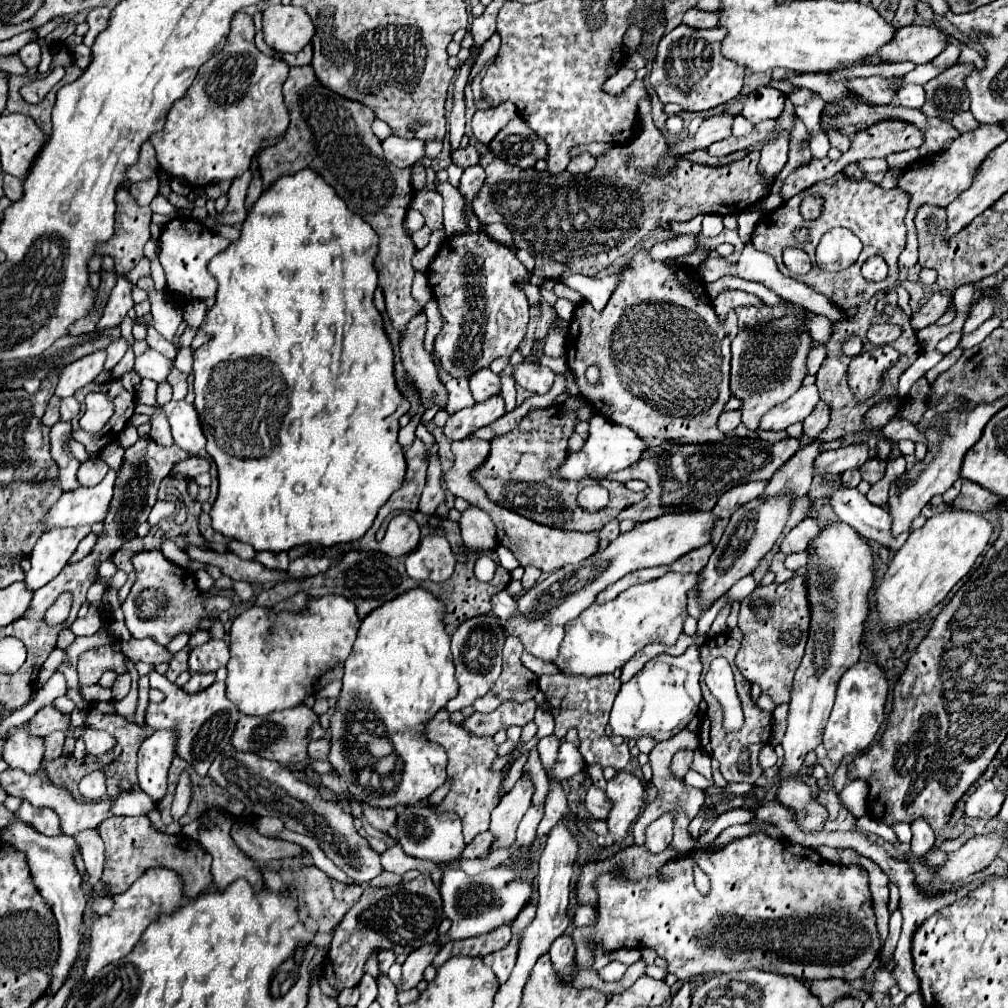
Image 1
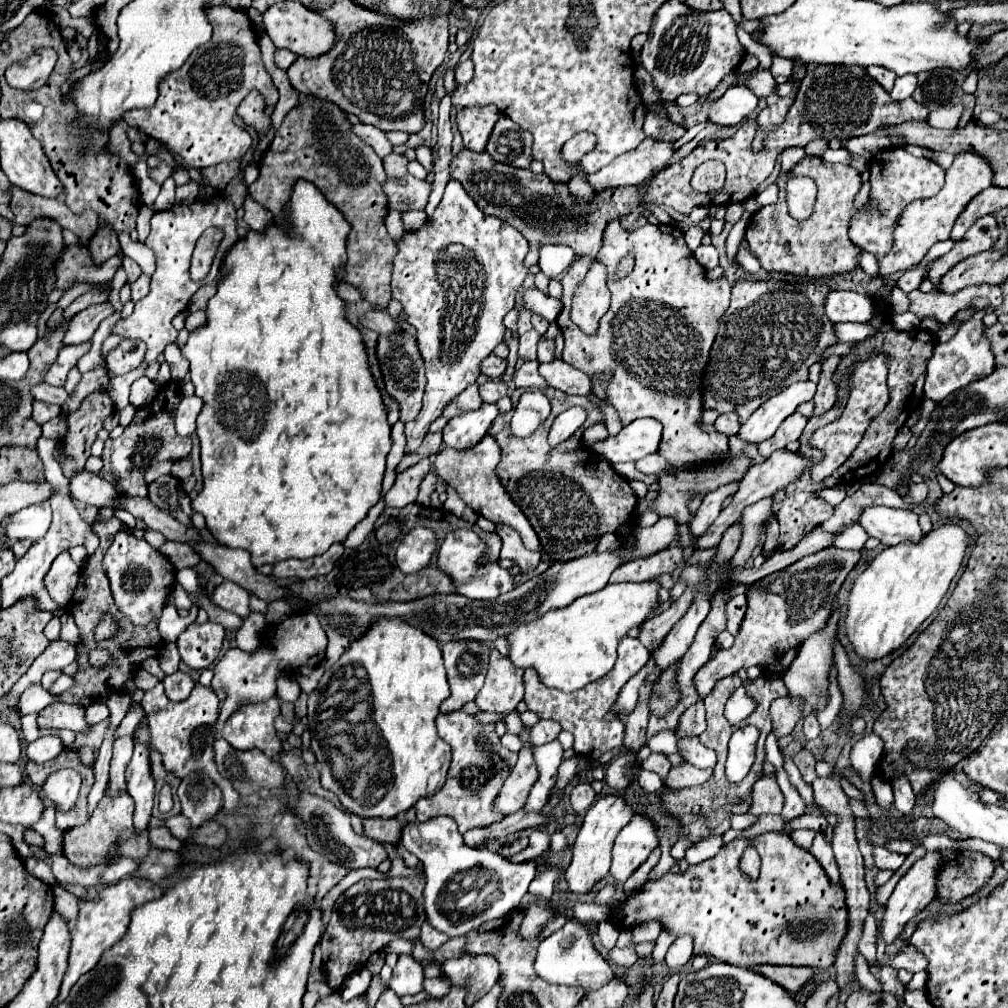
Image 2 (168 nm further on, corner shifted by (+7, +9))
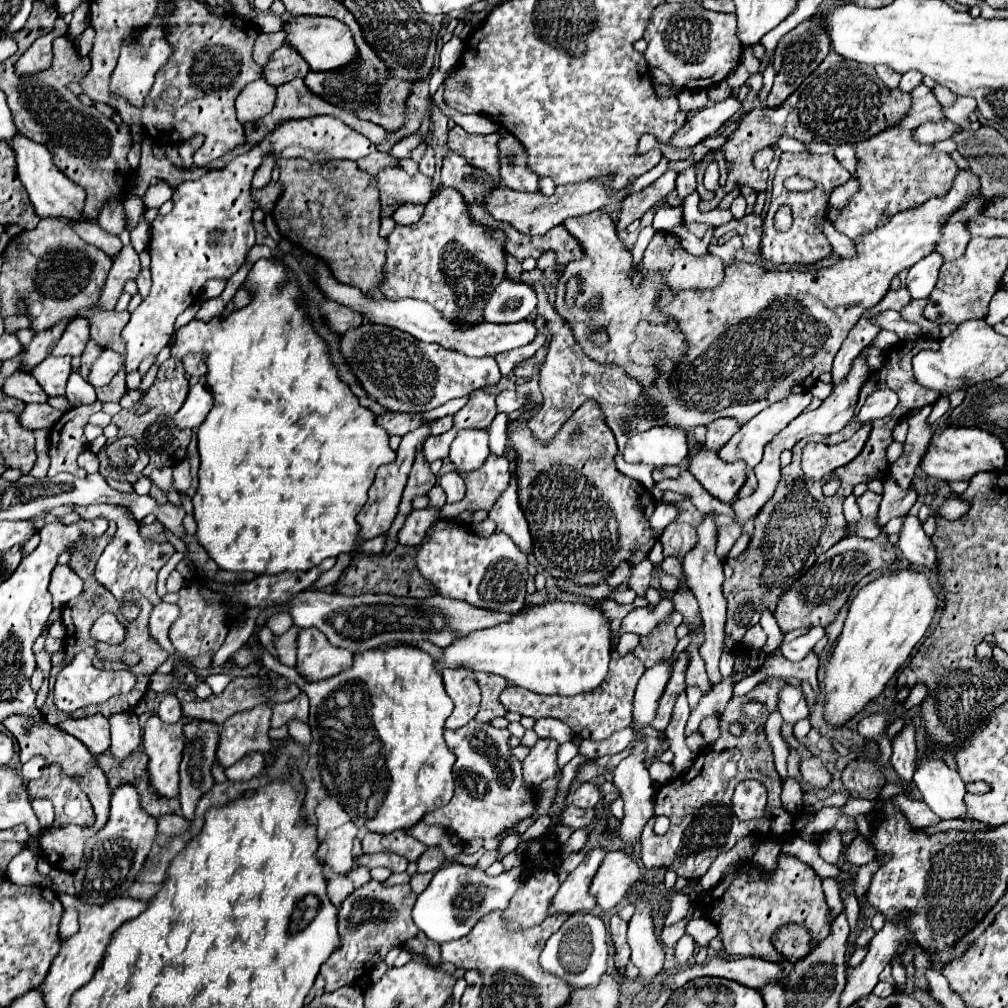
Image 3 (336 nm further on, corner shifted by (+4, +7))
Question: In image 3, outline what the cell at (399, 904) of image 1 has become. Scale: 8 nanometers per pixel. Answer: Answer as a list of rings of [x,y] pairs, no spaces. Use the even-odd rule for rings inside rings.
[[[370,880],[364,886],[356,888],[338,908],[338,928],[340,928],[342,946],[320,968],[320,974],[326,980],[324,990],[334,992],[340,986],[352,984],[354,980],[370,972],[372,964],[384,960],[390,948],[400,946],[406,940],[414,938],[418,932],[410,916],[414,902],[416,902],[416,894],[408,884],[390,888],[376,880]]]

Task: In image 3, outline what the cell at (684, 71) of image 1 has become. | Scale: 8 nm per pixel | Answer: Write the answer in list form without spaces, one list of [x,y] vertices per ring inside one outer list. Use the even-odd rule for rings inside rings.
[[[682,2],[682,4],[660,4],[654,8],[648,26],[644,30],[644,40],[648,42],[648,50],[644,52],[644,58],[650,68],[664,70],[674,84],[688,90],[698,88],[710,88],[720,84],[728,74],[740,64],[742,56],[742,44],[736,38],[736,14],[720,14],[710,12],[702,8],[698,2]]]

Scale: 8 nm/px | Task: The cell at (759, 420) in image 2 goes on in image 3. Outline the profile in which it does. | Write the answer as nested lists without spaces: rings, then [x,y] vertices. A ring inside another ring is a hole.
[[[804,392],[804,394],[792,394],[792,398],[786,398],[786,400],[780,400],[776,404],[772,404],[772,408],[768,410],[762,410],[756,418],[752,418],[752,422],[746,422],[740,432],[736,436],[730,438],[730,442],[718,452],[718,456],[724,460],[724,462],[736,462],[736,460],[744,460],[750,468],[754,468],[760,460],[762,460],[762,454],[764,454],[764,448],[766,444],[774,438],[774,434],[778,434],[780,430],[784,430],[798,414],[802,414],[808,404],[812,400],[812,394],[810,392]]]

